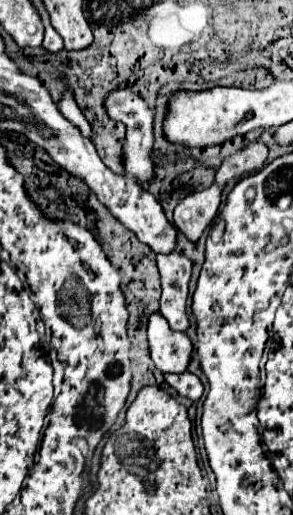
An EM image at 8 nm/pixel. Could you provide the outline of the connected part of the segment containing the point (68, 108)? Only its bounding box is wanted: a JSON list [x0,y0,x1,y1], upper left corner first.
[59,92,91,138]

